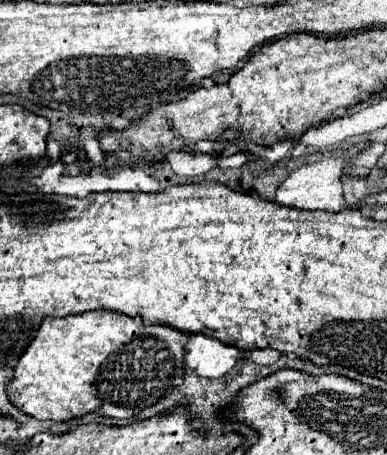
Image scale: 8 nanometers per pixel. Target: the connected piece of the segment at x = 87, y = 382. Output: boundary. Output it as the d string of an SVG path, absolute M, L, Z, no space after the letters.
M88 312L68 318L44 318L36 338L18 358L12 380L6 384L8 400L24 414L38 420L64 422L86 412L102 412L110 418L132 418L142 408L152 406L184 376L184 344L188 338L164 324L144 324L140 316L124 316L120 312Z

